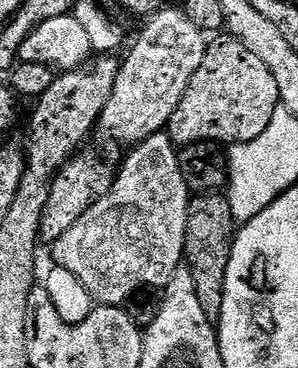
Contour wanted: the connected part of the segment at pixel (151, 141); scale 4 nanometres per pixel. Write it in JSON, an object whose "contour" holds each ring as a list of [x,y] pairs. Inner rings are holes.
{"contour":[[[161,131],[150,135],[129,153],[132,154],[125,159],[120,174],[117,177],[115,174],[108,192],[95,201],[69,229],[59,234],[60,238],[52,249],[55,264],[70,271],[85,294],[101,305],[123,306],[124,300],[134,296],[139,289],[162,284],[175,271],[176,264],[181,264],[184,256],[190,190],[180,170],[177,146],[172,144],[167,132]]]}

